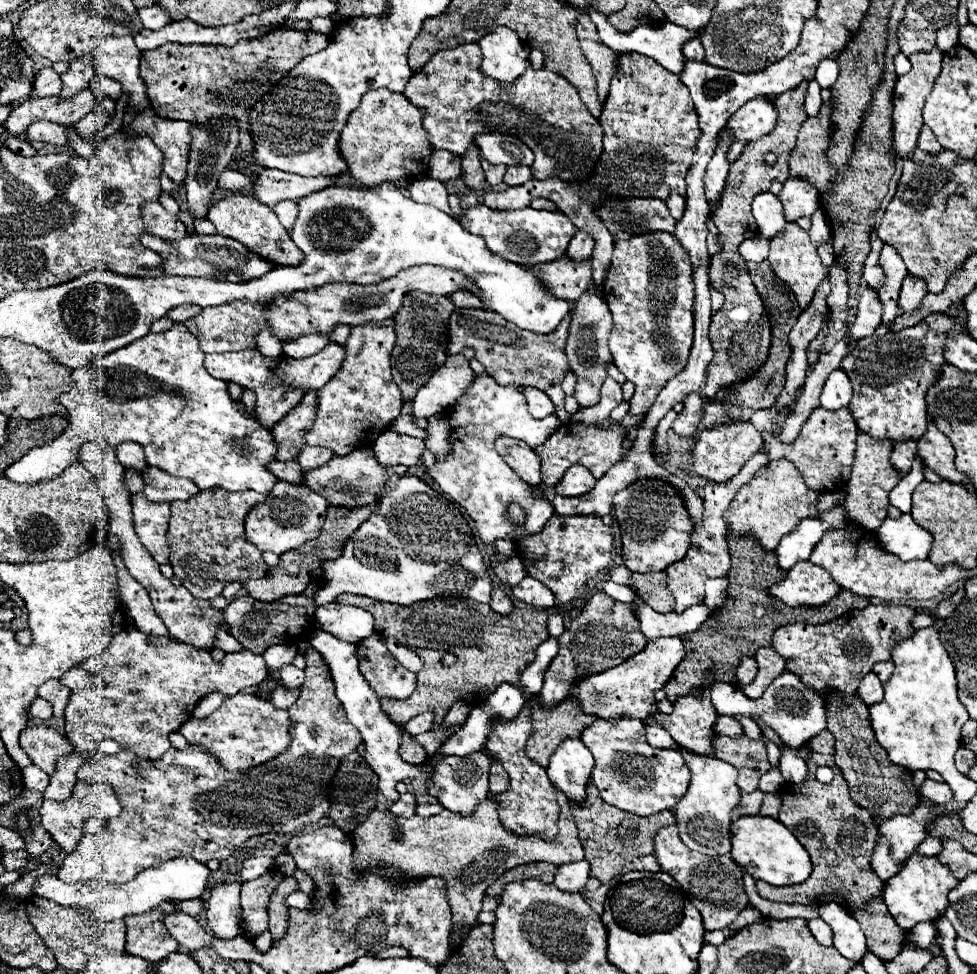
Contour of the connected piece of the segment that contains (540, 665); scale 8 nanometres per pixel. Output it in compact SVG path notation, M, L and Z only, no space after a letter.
M548 638L546 642L542 642L542 644L536 648L536 658L534 658L534 662L532 662L528 668L532 668L532 674L534 674L538 680L536 680L536 686L534 686L532 690L526 690L526 692L538 694L538 692L542 690L544 674L546 674L552 658L554 658L556 654L558 654L558 642L556 642L556 638Z

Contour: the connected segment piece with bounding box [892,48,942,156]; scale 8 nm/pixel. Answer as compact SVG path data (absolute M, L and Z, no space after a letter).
M932 48L932 52L920 52L920 54L912 54L908 56L912 62L912 70L904 76L898 78L896 88L894 88L894 150L898 152L898 156L906 156L912 148L916 148L916 140L918 140L918 132L922 126L922 106L926 96L930 94L934 80L940 74L940 64L942 64L942 52L940 48Z

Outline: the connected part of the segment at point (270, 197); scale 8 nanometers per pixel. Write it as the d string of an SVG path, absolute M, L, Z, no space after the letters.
M260 170L252 184L252 196L262 204L274 206L280 200L300 200L332 184L334 180L330 178L304 178L282 170Z

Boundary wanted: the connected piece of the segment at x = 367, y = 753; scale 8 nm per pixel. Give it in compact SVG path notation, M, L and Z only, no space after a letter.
M316 630L310 636L310 644L320 652L324 664L330 670L330 676L334 680L336 686L336 696L342 702L348 720L360 730L362 740L364 740L364 760L366 764L376 772L378 776L378 788L380 792L386 796L386 800L396 802L398 800L398 792L396 792L396 782L408 780L408 778L424 778L426 772L434 772L434 764L438 760L438 754L430 756L430 764L422 764L422 766L412 766L408 762L404 762L398 756L398 748L400 748L400 728L396 724L392 724L388 720L388 716L382 712L380 708L380 700L376 698L374 690L368 686L368 682L364 680L364 676L358 670L358 658L356 658L357 647L354 644L338 640L328 632Z

